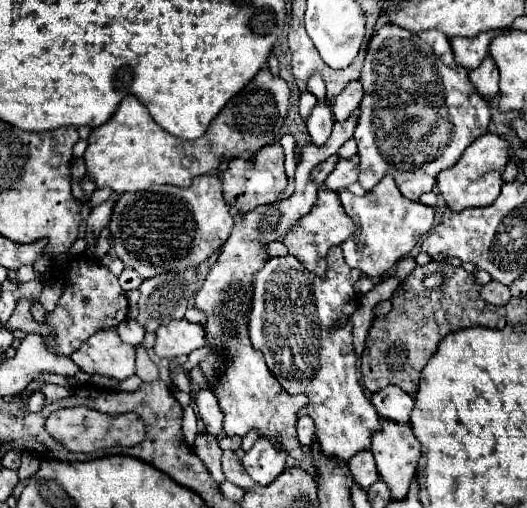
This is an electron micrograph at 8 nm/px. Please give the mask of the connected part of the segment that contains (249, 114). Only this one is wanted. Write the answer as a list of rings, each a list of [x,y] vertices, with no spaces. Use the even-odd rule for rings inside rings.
[[[269,68],[259,70],[259,74],[221,110],[221,114],[217,114],[213,118],[213,122],[209,124],[207,132],[197,138],[197,140],[181,140],[177,136],[171,136],[169,132],[165,132],[149,114],[149,110],[135,98],[135,96],[127,96],[121,106],[119,112],[113,114],[111,120],[107,120],[107,124],[95,128],[89,136],[89,148],[85,152],[85,166],[87,172],[91,174],[93,182],[97,184],[97,188],[113,188],[113,192],[123,194],[123,192],[145,192],[151,184],[173,184],[173,186],[181,186],[187,188],[187,184],[191,184],[191,180],[195,176],[203,176],[203,174],[213,174],[219,164],[223,160],[231,160],[231,158],[243,158],[243,160],[253,160],[253,154],[257,150],[261,150],[263,146],[271,144],[273,140],[277,140],[281,136],[281,126],[283,120],[287,116],[287,108],[289,108],[289,86],[281,76],[275,76],[269,72]]]

